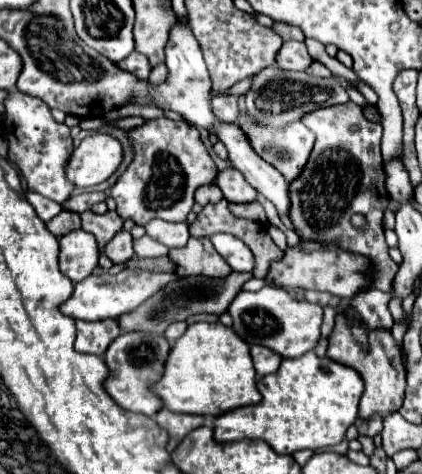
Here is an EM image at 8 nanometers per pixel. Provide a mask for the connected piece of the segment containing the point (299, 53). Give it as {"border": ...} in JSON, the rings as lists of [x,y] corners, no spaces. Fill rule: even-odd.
{"border":[[[286,41],[282,51],[278,51],[278,65],[284,71],[306,71],[312,63],[312,57],[304,43],[300,41]]]}

